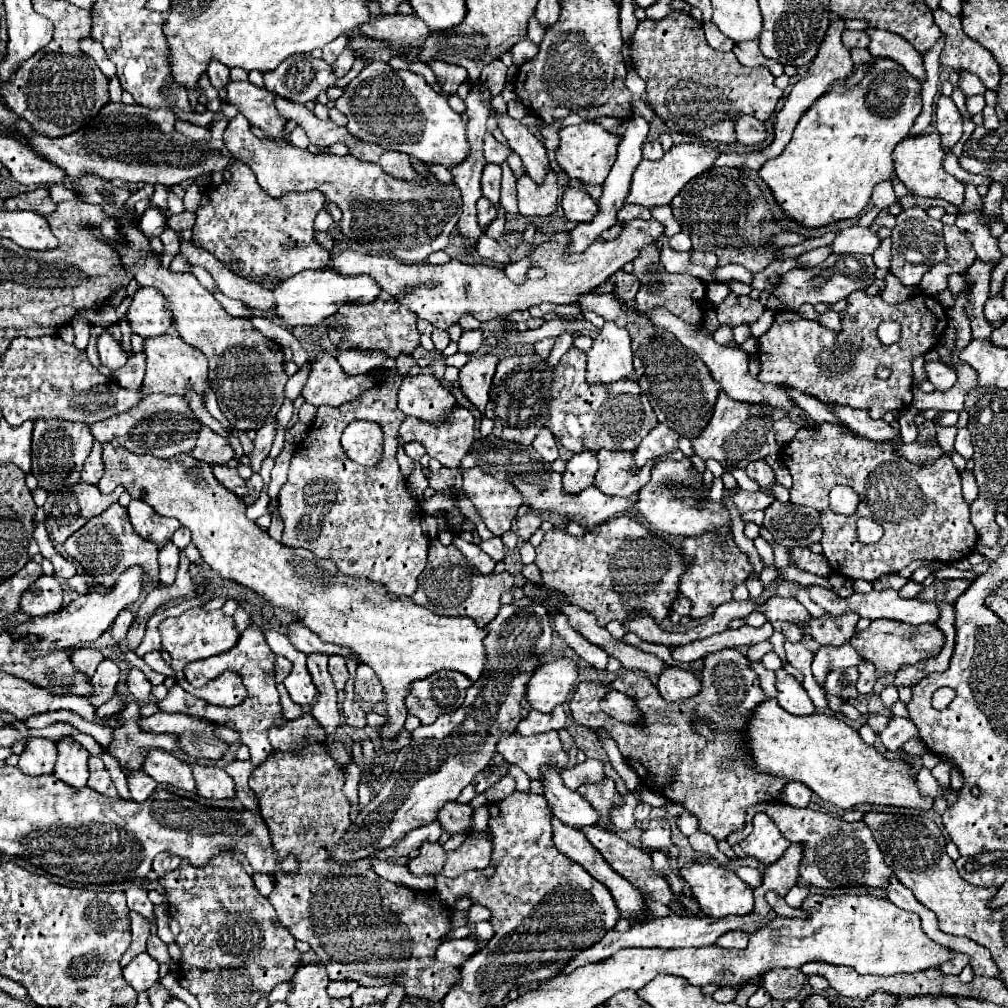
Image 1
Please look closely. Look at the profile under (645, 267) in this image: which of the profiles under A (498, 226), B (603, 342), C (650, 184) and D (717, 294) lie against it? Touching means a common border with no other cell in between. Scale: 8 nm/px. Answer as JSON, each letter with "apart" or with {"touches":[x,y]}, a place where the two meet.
{"A":"apart","B":"apart","C":"apart","D":{"touches":[705,294]}}

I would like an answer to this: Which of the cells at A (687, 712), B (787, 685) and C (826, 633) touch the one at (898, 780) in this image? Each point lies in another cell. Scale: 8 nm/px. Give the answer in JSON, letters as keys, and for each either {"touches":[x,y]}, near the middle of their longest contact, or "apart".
{"A":{"touches":[749,748]},"B":{"touches":[791,712]},"C":"apart"}

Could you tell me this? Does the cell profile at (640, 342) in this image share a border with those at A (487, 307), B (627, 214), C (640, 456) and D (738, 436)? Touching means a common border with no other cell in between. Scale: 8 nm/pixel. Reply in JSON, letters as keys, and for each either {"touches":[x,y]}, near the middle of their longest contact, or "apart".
{"A":{"touches":[582,294]},"B":"apart","C":{"touches":[670,427]},"D":{"touches":[710,417]}}

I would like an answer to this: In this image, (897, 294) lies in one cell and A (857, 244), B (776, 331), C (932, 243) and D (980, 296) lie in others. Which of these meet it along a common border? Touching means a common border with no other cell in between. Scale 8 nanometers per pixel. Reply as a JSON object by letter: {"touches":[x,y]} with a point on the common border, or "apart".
{"A":"apart","B":{"touches":[897,302]},"C":{"touches":[902,282]},"D":"apart"}

